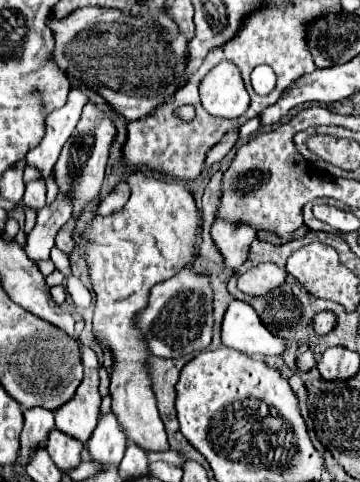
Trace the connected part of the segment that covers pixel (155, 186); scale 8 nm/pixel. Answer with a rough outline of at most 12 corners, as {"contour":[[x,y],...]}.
{"contour":[[129,174],[81,238],[93,334],[129,440],[169,450],[135,316],[193,262],[201,214],[175,178]]}

